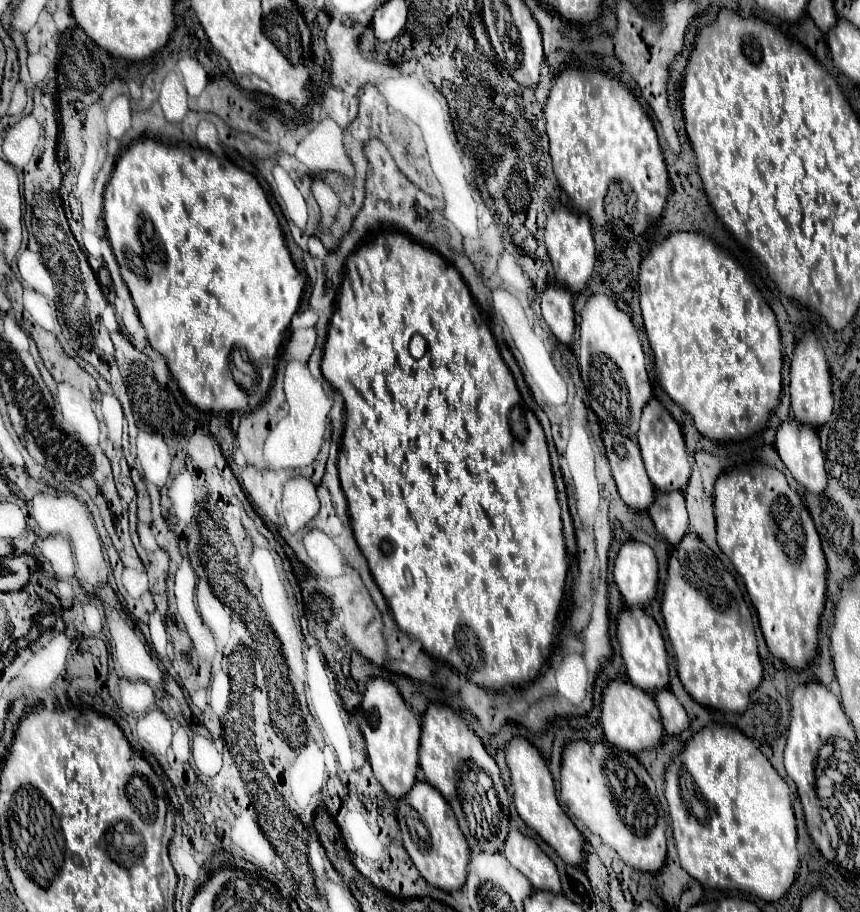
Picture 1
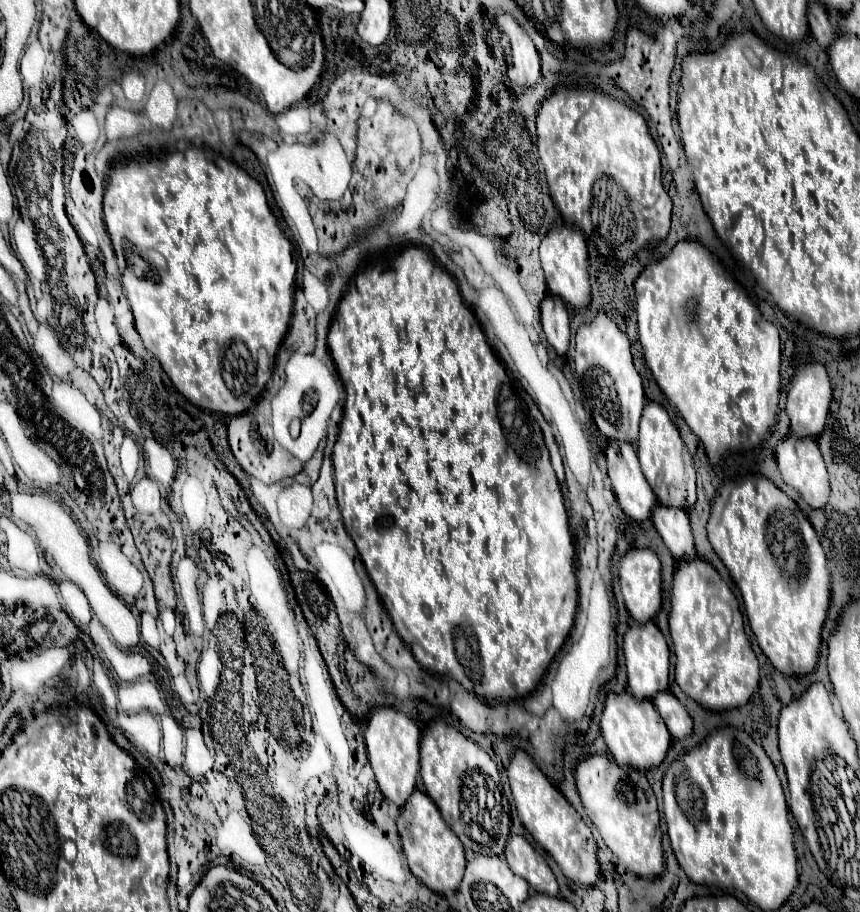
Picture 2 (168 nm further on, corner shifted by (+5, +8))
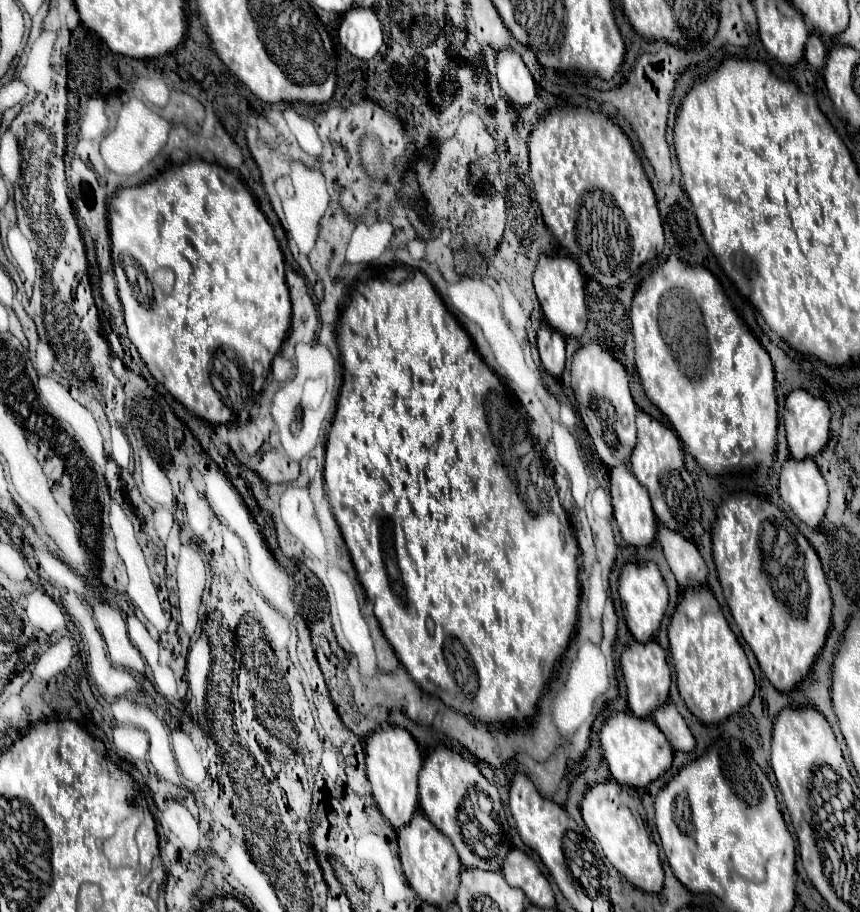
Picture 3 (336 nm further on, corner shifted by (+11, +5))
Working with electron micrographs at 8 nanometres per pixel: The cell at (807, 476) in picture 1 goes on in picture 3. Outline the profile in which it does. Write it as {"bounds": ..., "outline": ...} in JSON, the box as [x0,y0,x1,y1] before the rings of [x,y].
{"bounds":[779,458,827,530],"outline":[[[789,458],[783,464],[779,494],[801,522],[811,530],[819,530],[827,510],[827,484],[811,458]]]}

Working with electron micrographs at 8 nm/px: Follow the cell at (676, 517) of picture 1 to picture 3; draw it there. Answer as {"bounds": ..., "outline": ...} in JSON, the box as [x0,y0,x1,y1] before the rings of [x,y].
{"bounds":[657,526,707,590],"outline":[[[659,526],[657,542],[663,546],[667,564],[683,590],[699,588],[707,582],[707,566],[695,544],[665,526]]]}

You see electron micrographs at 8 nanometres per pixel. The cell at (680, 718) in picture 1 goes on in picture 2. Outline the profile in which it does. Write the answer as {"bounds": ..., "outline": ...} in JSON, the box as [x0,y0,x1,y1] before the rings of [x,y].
{"bounds":[653,691,693,739],"outline":[[[661,691],[659,695],[655,695],[653,705],[659,711],[661,719],[665,721],[673,739],[683,739],[691,733],[693,721],[689,713],[685,711],[685,707],[679,703],[679,699],[671,691]]]}

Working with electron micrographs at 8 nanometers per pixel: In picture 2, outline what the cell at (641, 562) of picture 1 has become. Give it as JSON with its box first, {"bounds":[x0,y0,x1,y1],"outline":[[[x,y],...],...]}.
{"bounds":[619,549,661,623],"outline":[[[629,549],[619,563],[619,585],[631,617],[645,623],[661,607],[661,563],[651,549]]]}

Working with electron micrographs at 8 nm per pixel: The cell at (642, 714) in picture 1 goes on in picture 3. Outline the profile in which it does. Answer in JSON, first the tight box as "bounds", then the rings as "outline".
{"bounds":[599,712,673,788],"outline":[[[631,712],[615,714],[603,724],[599,736],[603,758],[609,764],[611,778],[619,784],[627,784],[631,788],[647,788],[673,764],[673,748],[669,746],[665,734],[661,734],[661,730],[657,730],[651,720],[637,718]]]}

